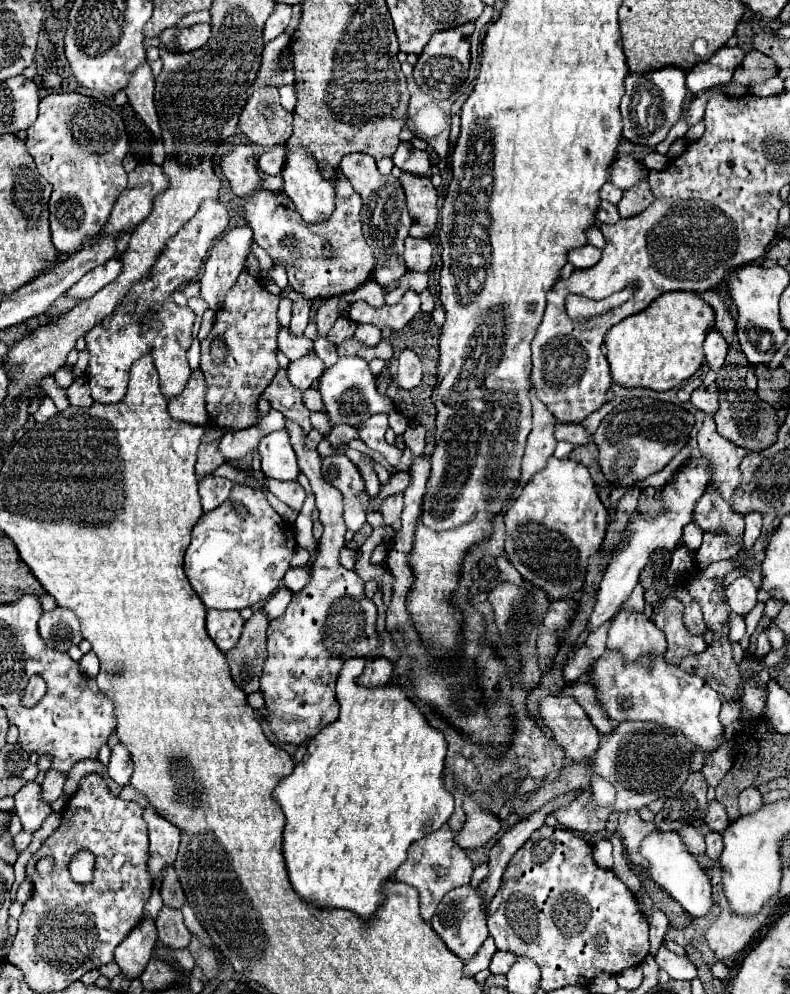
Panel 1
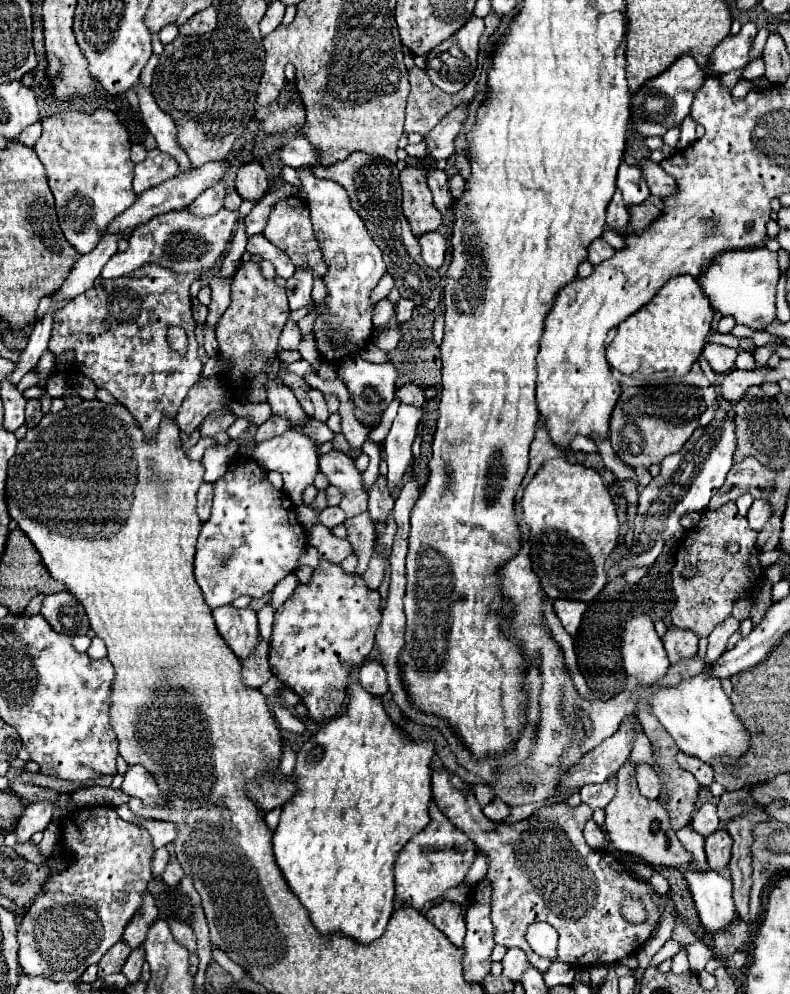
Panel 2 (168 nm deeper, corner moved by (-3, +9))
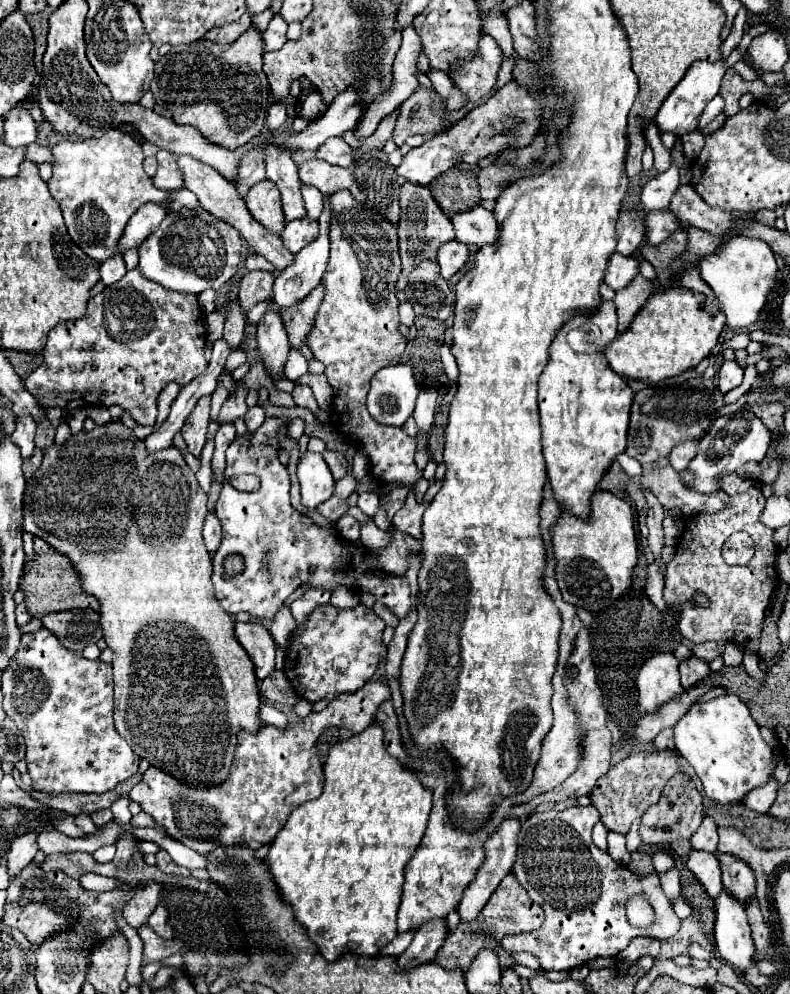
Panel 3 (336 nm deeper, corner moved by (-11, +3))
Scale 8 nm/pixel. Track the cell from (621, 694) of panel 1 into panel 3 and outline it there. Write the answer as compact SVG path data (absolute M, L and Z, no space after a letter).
M722 695L694 703L676 723L674 741L678 753L694 767L704 793L718 805L736 805L752 789L762 787L774 773L774 751L762 739L758 723L736 695Z

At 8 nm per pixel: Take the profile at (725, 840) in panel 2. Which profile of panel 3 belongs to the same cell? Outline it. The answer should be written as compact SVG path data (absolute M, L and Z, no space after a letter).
M718 855L720 867L722 867L722 881L724 889L732 893L742 905L748 901L748 897L756 897L756 881L752 869L740 861L734 855Z

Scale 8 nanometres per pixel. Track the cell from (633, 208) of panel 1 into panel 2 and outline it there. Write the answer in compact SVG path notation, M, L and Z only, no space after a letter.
M650 195L644 203L638 207L628 207L630 213L630 227L632 231L644 231L660 213L662 213L662 199Z

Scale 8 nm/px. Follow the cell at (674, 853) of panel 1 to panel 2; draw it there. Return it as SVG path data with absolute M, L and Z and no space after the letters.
M682 871L690 893L694 897L696 909L700 911L700 921L706 931L716 933L730 929L730 923L736 919L734 899L732 899L732 881L718 875L716 871Z

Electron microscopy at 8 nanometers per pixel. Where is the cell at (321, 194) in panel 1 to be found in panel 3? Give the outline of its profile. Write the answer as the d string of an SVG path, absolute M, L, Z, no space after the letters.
M338 191L330 199L330 261L322 281L324 301L308 337L308 345L314 357L324 363L324 375L334 391L330 423L366 451L370 477L378 483L414 489L420 479L414 463L416 439L408 437L400 427L380 425L366 409L370 379L382 367L400 363L406 347L406 339L398 331L396 281L402 273L402 263L396 227L386 217L368 211L348 191Z

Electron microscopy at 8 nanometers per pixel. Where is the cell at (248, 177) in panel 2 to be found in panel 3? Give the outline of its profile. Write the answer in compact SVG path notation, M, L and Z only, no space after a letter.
M260 181L256 183L248 195L246 205L252 213L252 217L262 223L270 233L280 235L284 231L284 211L280 203L280 191L272 181Z

